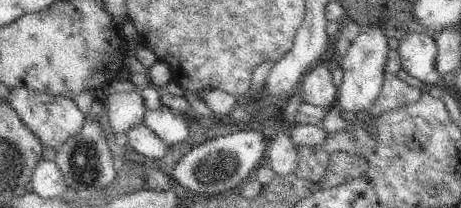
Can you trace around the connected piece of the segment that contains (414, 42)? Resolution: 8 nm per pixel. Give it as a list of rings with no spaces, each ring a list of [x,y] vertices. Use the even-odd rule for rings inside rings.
[[[404,33],[399,38],[400,65],[405,72],[424,83],[425,88],[442,79],[438,71],[438,48],[434,39],[419,33]]]

